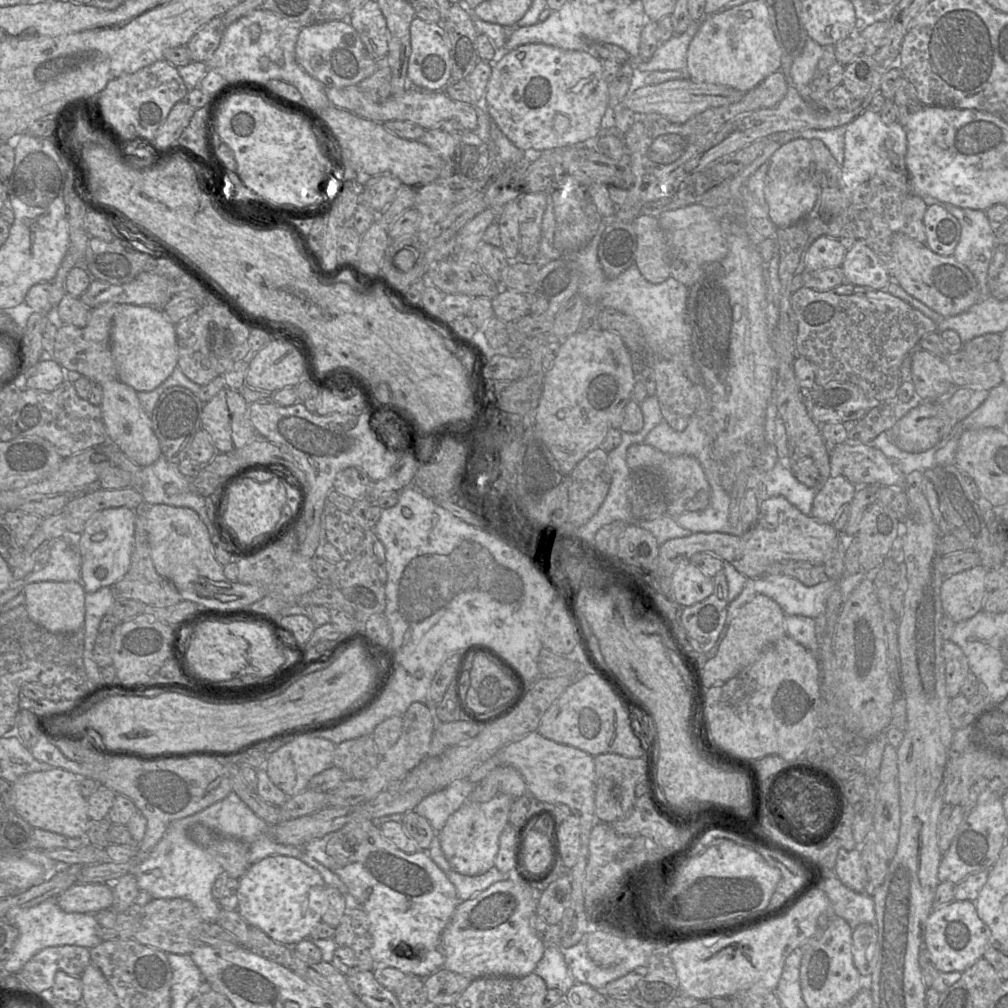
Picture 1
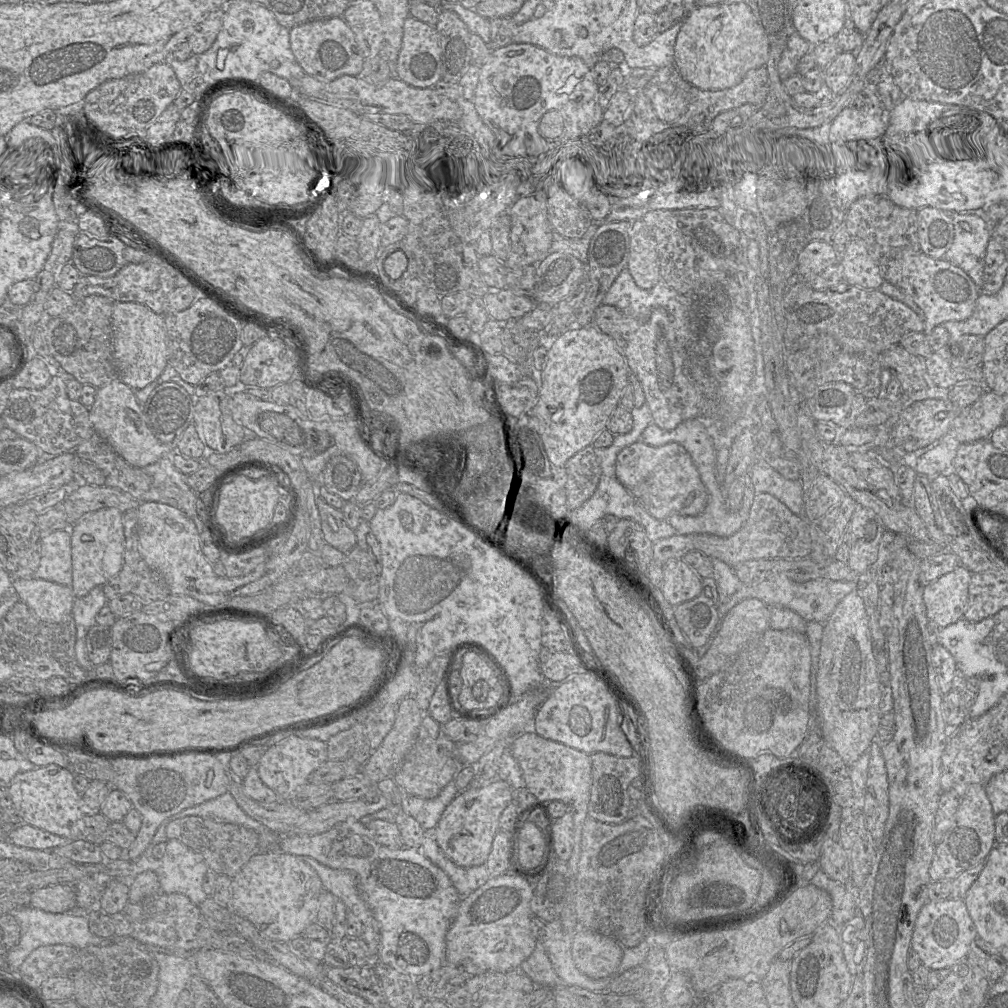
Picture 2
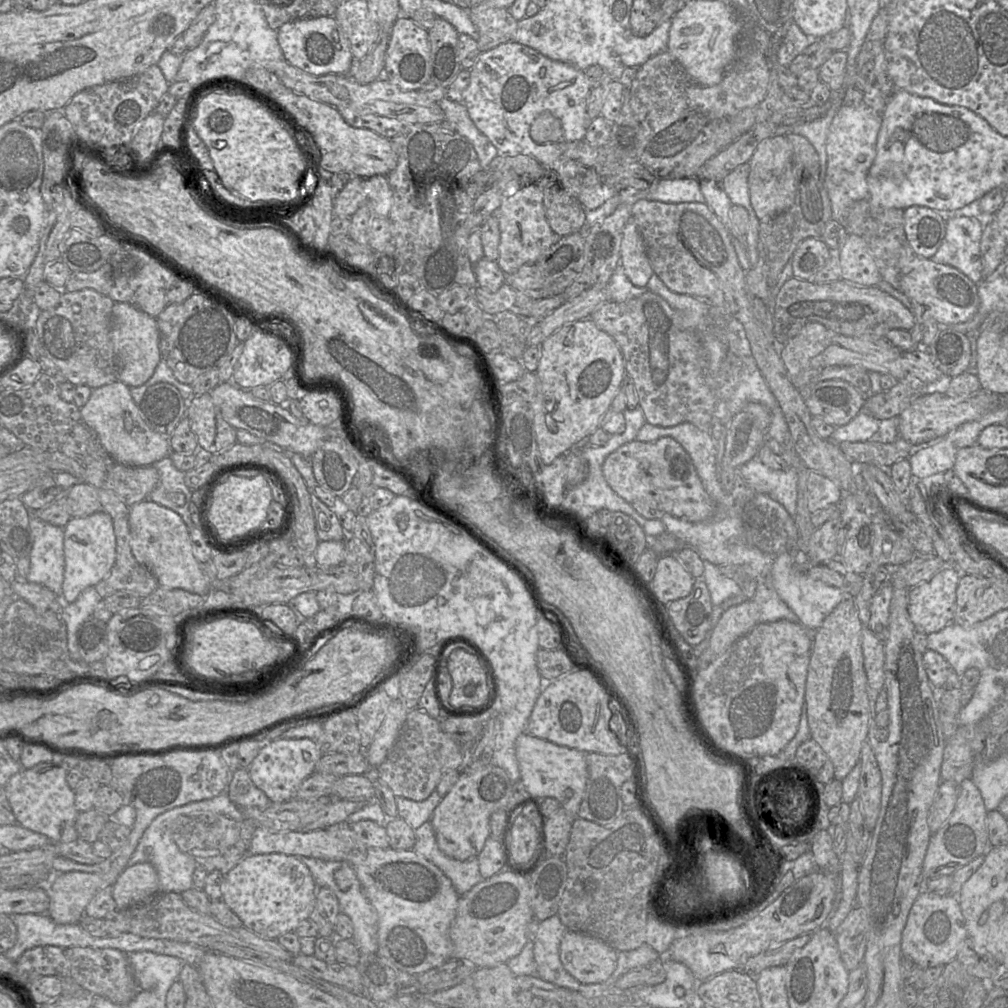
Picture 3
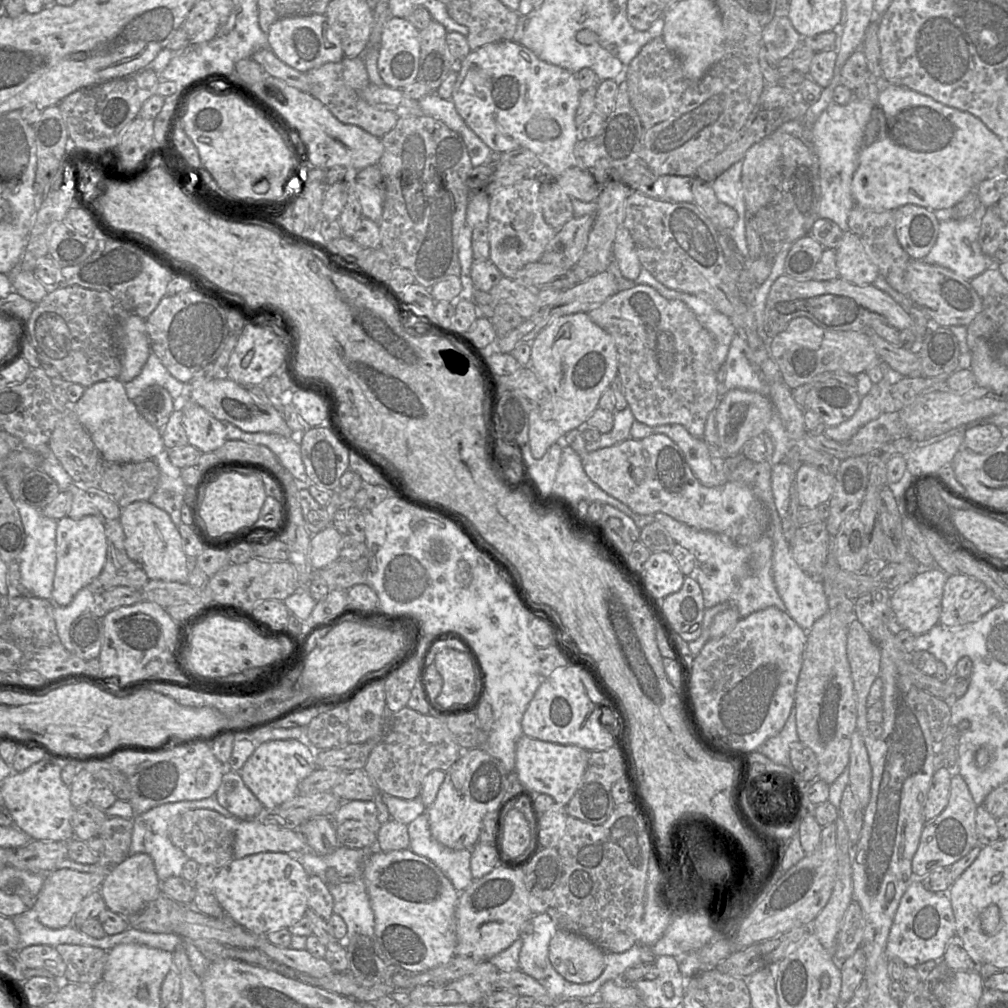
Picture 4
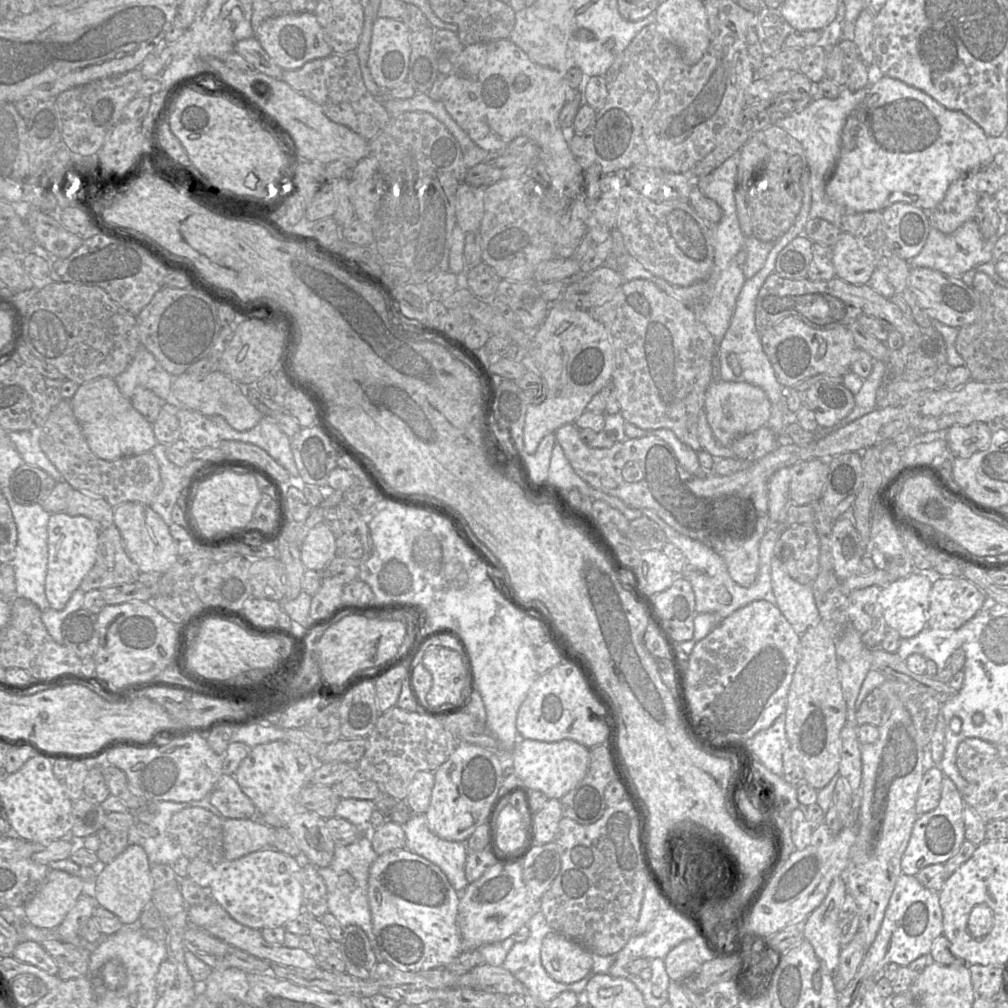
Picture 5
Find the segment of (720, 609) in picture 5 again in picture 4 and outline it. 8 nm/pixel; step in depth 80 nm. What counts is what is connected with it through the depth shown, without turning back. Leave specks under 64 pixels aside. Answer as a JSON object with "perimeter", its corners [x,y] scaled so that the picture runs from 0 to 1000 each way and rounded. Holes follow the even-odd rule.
{"perimeter":[[[652,508],[647,512],[650,517],[662,526],[669,538],[684,546],[693,559],[690,559],[689,564],[683,572],[687,572],[693,579],[700,604],[706,603],[713,598],[725,598],[726,601],[730,602],[735,613],[762,602],[769,602],[779,606],[765,569],[767,538],[764,531],[757,530],[750,538],[742,541],[730,541],[714,531],[684,523],[659,509]]]}

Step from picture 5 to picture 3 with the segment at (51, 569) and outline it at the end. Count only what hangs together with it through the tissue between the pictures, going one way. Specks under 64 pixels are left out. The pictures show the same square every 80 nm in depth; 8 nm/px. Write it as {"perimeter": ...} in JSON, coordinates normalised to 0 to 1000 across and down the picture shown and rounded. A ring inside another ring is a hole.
{"perimeter":[[[103,508],[70,514],[63,525],[63,597],[71,598],[87,582],[93,582],[107,571],[115,554],[115,535],[112,516]]]}

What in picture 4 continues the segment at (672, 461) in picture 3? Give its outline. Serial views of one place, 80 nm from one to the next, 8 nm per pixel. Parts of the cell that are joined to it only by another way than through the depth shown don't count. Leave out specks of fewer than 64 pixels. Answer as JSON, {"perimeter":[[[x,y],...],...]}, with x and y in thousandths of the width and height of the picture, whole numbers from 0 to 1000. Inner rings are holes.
{"perimeter":[[[580,421],[563,429],[558,435],[559,440],[576,453],[578,465],[589,480],[628,508],[636,511],[659,509],[684,523],[714,531],[730,541],[742,541],[757,532],[757,511],[760,504],[745,485],[739,480],[728,477],[720,477],[708,483],[697,482],[688,472],[675,443],[661,432],[648,431],[638,436],[623,435],[605,443],[581,448],[581,438],[577,434],[579,426]]]}

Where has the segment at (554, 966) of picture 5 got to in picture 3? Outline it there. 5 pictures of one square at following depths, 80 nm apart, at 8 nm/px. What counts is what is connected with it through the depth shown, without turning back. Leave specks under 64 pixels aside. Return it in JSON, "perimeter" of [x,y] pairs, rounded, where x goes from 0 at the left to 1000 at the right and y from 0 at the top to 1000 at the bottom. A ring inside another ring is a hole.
{"perimeter":[[[563,923],[555,949],[560,961],[578,976],[602,972],[612,958],[613,943],[593,930]]]}

